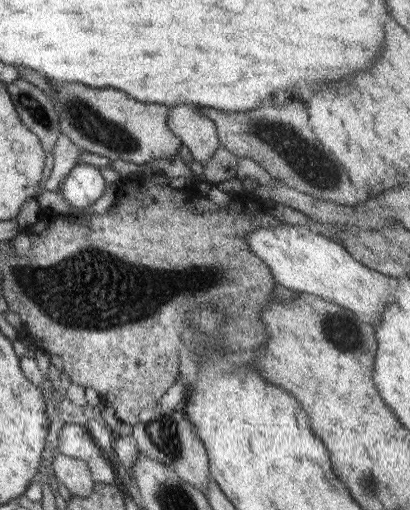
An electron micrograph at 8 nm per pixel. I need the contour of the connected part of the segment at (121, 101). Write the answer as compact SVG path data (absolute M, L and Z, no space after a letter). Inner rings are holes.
M53 82L57 88L54 90L55 96L51 101L55 106L57 118L59 118L59 132L65 135L80 150L105 156L110 161L125 161L133 164L150 163L157 158L173 159L180 149L182 142L167 128L168 108L160 104L147 104L137 102L127 94L113 88L89 88L81 84L59 84Z

